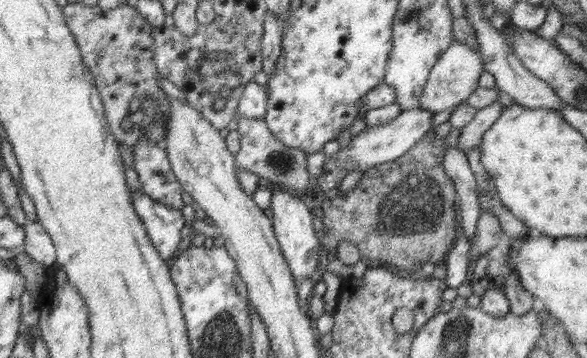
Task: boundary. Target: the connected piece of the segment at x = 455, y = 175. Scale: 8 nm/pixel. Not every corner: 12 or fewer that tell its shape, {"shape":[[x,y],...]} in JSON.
{"shape":[[444,149],[442,166],[458,195],[459,228],[471,243],[482,214],[465,152]]}

